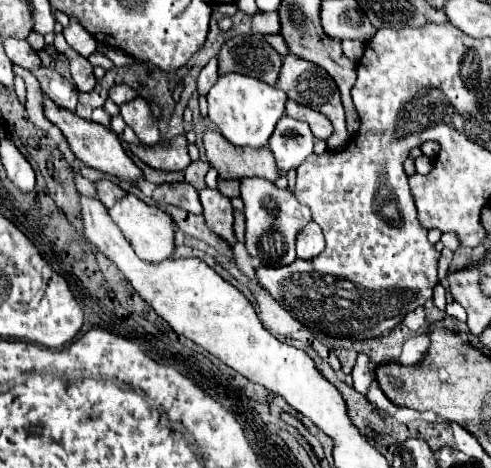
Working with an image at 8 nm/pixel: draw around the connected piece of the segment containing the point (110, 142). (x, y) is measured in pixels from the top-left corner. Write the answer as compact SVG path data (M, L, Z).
M44 96L44 114L46 118L56 124L64 138L68 140L68 146L70 150L74 152L74 156L78 160L82 160L86 166L98 170L98 172L104 172L104 174L110 174L110 176L116 176L120 182L128 182L130 186L136 186L136 182L144 176L142 170L132 162L132 158L128 156L128 150L124 148L124 144L120 142L120 138L110 130L110 128L104 128L100 124L94 124L94 122L88 122L80 116L76 116L74 112L68 112L68 110L62 110L58 108L50 98Z

